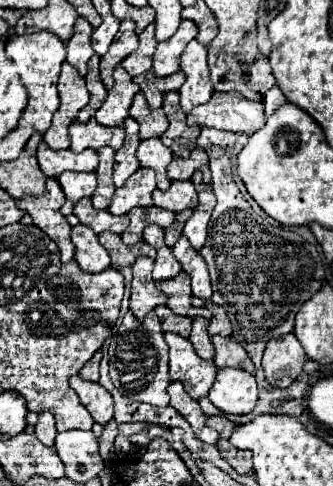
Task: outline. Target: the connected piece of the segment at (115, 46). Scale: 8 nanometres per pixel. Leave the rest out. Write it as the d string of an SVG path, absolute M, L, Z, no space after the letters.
M121 20L121 28L115 34L115 40L109 48L109 52L101 58L101 80L105 88L109 90L113 86L113 68L121 64L133 50L137 50L139 40L135 32L135 22L133 20Z

